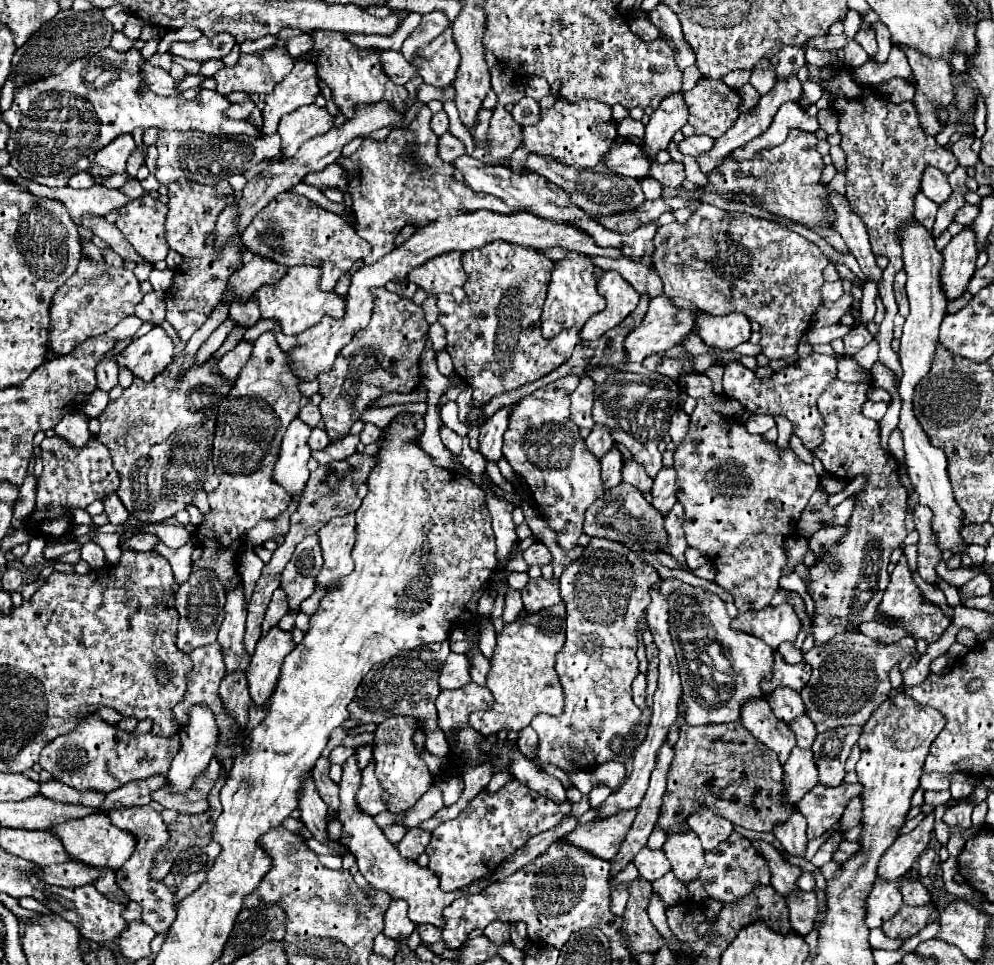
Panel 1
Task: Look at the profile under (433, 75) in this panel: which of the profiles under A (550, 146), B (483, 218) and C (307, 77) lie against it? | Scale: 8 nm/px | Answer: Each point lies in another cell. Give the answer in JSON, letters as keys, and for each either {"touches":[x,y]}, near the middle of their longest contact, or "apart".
{"A":"apart","B":"apart","C":"apart"}

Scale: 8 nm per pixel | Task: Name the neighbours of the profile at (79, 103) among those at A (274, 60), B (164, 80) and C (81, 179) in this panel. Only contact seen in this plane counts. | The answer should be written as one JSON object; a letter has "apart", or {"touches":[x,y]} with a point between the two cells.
{"A":{"touches":[220,93]},"B":{"touches":[150,89]},"C":{"touches":[74,173]}}

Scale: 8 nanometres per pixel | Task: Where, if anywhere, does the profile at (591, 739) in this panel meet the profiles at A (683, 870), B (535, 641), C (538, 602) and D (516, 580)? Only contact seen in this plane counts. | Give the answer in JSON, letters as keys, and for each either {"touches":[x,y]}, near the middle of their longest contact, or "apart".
{"A":"apart","B":{"touches":[556,671]},"C":{"touches":[559,589]},"D":"apart"}

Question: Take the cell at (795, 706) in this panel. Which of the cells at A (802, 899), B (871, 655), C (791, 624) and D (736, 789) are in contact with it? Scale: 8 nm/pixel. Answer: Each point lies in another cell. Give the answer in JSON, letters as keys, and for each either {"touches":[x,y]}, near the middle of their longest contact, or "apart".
{"A":"apart","B":{"touches":[802,702]},"C":"apart","D":"apart"}

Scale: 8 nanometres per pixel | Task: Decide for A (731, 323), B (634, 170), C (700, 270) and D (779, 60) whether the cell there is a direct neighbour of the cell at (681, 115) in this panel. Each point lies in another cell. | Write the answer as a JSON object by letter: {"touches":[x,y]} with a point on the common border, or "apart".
{"A":"apart","B":{"touches":[646,153]},"C":"apart","D":"apart"}

